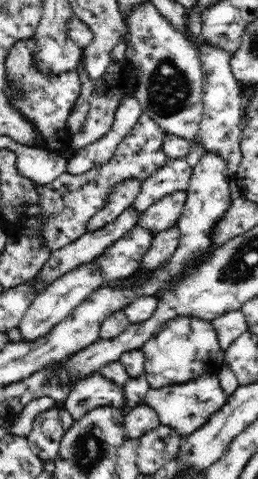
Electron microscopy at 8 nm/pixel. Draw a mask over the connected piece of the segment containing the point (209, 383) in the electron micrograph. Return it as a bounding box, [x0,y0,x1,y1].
[142,371,228,436]

